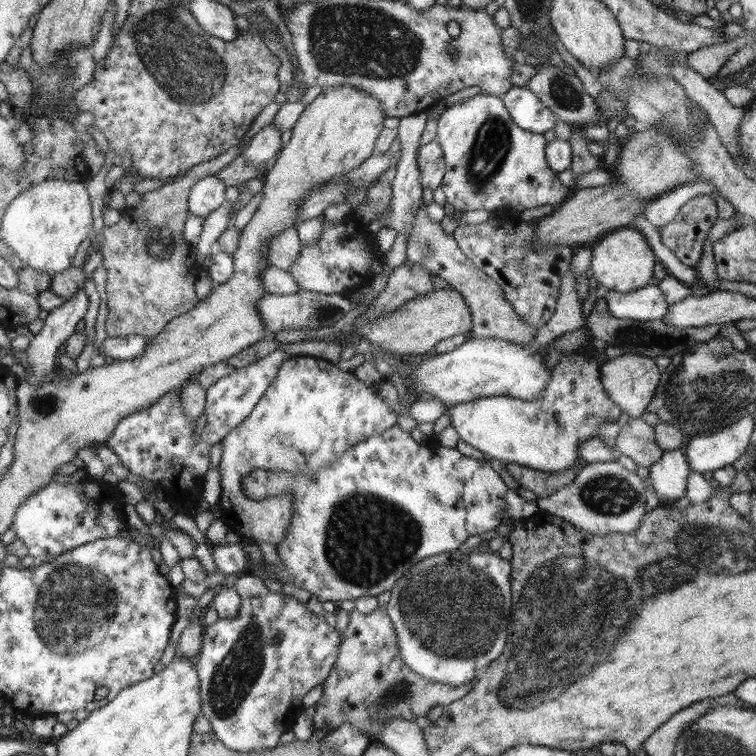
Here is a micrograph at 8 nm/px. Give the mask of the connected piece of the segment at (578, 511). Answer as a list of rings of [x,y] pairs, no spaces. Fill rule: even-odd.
[[[618,460],[586,463],[571,484],[551,496],[538,497],[535,504],[540,512],[559,516],[572,526],[593,535],[611,532],[632,534],[640,528],[646,514],[646,490],[647,486],[636,472],[628,470]]]

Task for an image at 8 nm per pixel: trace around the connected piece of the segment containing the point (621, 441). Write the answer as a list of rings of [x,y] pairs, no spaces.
[[[630,418],[616,438],[620,455],[630,457],[638,466],[652,466],[661,459],[664,449],[656,443],[655,428],[642,418]]]

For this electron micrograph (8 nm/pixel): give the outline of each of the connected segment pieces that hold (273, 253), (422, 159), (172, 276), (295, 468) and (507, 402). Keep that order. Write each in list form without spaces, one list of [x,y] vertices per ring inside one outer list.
[[[294,227],[287,228],[278,234],[275,234],[268,247],[268,260],[272,266],[287,270],[296,260],[302,241],[299,239],[297,229]]]
[[[436,140],[419,146],[416,164],[418,164],[418,169],[420,169],[423,188],[430,188],[430,190],[434,191],[442,184],[446,166],[443,150]]]
[[[237,145],[235,148],[230,148],[227,152],[224,152],[218,156],[218,158],[214,158],[208,162],[204,162],[202,164],[198,164],[196,167],[189,168],[186,173],[180,178],[173,180],[172,182],[157,188],[156,190],[151,190],[150,192],[146,192],[141,195],[141,203],[137,207],[127,207],[122,211],[122,218],[120,222],[117,222],[113,225],[105,225],[102,229],[102,252],[103,252],[103,262],[101,265],[102,270],[106,270],[107,272],[107,283],[106,283],[106,294],[107,294],[107,306],[108,306],[108,315],[105,323],[106,332],[108,337],[116,338],[122,337],[126,335],[142,335],[146,336],[148,339],[156,336],[159,332],[164,330],[164,327],[175,317],[180,314],[184,314],[192,308],[195,307],[195,304],[198,302],[196,297],[195,285],[199,274],[200,267],[197,263],[197,255],[194,252],[194,248],[190,244],[188,244],[183,239],[183,232],[185,229],[186,219],[189,217],[188,210],[188,199],[189,192],[192,188],[193,184],[196,184],[196,181],[204,178],[208,175],[215,175],[221,168],[224,168],[236,158],[238,152],[236,148],[241,148],[241,146]]]
[[[294,356],[282,362],[280,371],[276,373],[274,381],[268,387],[267,392],[256,404],[252,413],[222,440],[222,455],[219,462],[221,474],[221,496],[219,508],[221,518],[226,521],[230,529],[234,530],[242,539],[252,543],[268,542],[277,547],[284,538],[289,520],[294,514],[292,509],[292,492],[278,499],[266,499],[260,502],[251,500],[244,495],[242,488],[243,478],[256,469],[267,471],[288,471],[293,475],[304,473],[311,475],[318,467],[326,466],[333,460],[340,458],[348,447],[358,442],[378,436],[397,425],[399,417],[379,397],[378,386],[374,390],[358,380],[354,372],[340,370],[338,364],[322,360],[314,356]]]
[[[592,340],[578,346],[570,356],[561,356],[558,364],[552,369],[552,382],[546,386],[542,396],[532,402],[524,402],[508,396],[483,397],[468,403],[444,406],[444,412],[450,415],[450,424],[458,432],[458,436],[466,444],[484,452],[487,456],[504,463],[516,463],[520,466],[541,470],[542,472],[558,472],[572,468],[579,459],[579,447],[582,441],[598,437],[598,424],[606,419],[619,419],[620,409],[610,400],[603,390],[601,373],[594,361],[595,348]]]

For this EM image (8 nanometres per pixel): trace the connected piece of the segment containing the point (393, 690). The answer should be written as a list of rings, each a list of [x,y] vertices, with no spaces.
[[[376,607],[374,612],[364,614],[356,609],[350,611],[349,624],[341,636],[341,646],[334,668],[330,676],[323,682],[322,698],[315,704],[316,712],[313,716],[313,730],[329,729],[333,733],[336,728],[349,722],[357,726],[362,732],[371,736],[371,740],[379,738],[382,727],[391,718],[403,718],[415,721],[418,716],[427,716],[428,711],[434,706],[452,704],[455,700],[464,698],[471,691],[476,679],[460,686],[452,686],[441,682],[426,680],[416,674],[402,659],[398,650],[398,634],[396,634],[387,610]]]

